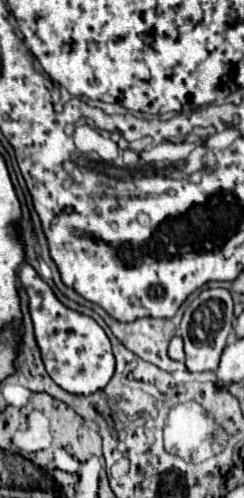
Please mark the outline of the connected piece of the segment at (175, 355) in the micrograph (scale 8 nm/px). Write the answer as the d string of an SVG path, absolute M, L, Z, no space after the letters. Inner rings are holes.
M177 334L177 336L173 336L173 340L171 340L171 344L169 344L169 356L171 356L173 360L185 360L183 340L181 340L181 336L179 336L179 334Z

